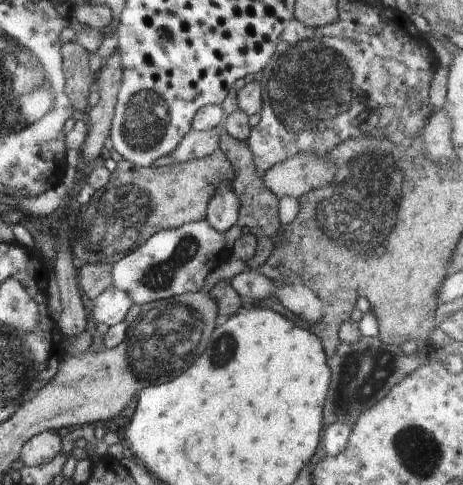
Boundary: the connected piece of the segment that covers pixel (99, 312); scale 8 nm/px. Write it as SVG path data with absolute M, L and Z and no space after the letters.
M116 288L106 289L98 298L93 299L92 313L90 314L91 327L97 324L112 326L124 321L130 308L134 305L132 298Z

